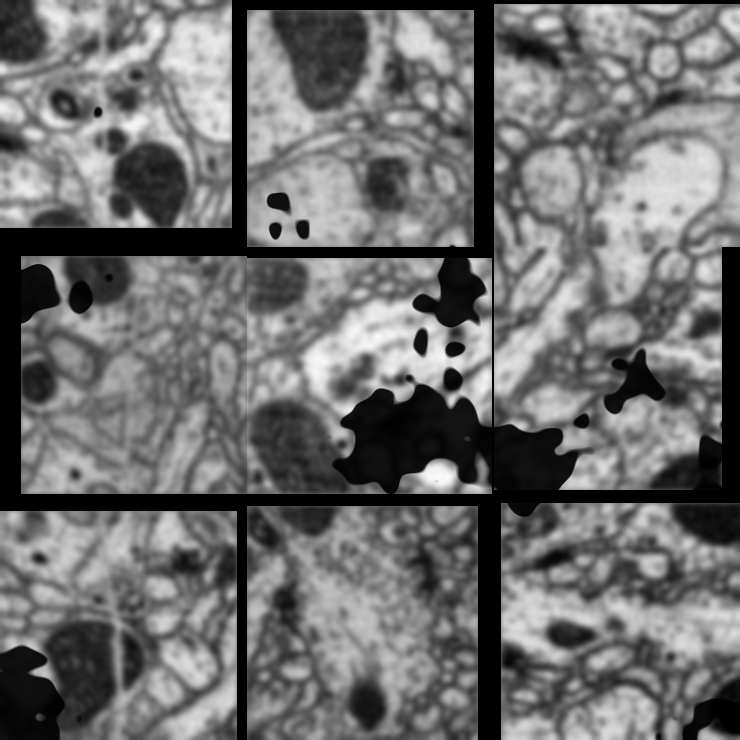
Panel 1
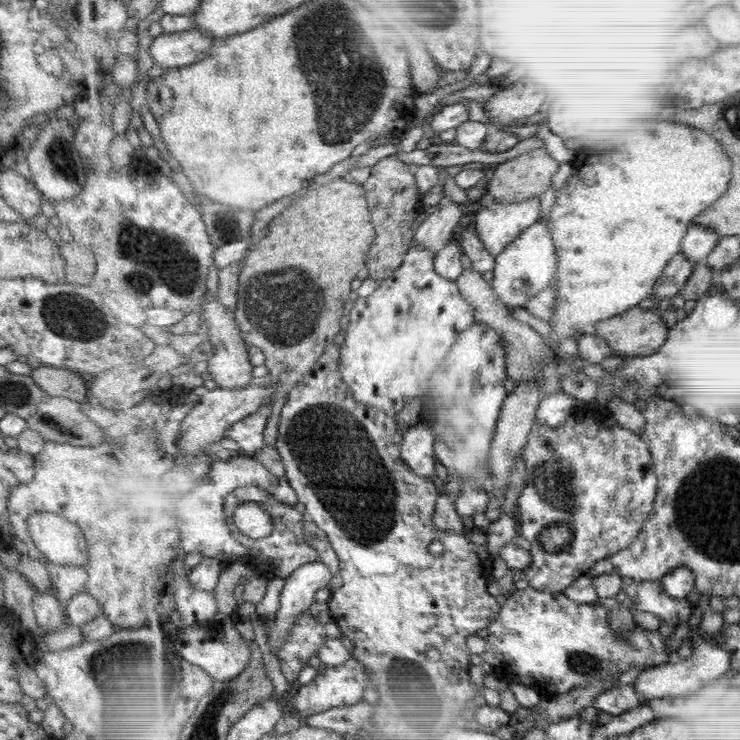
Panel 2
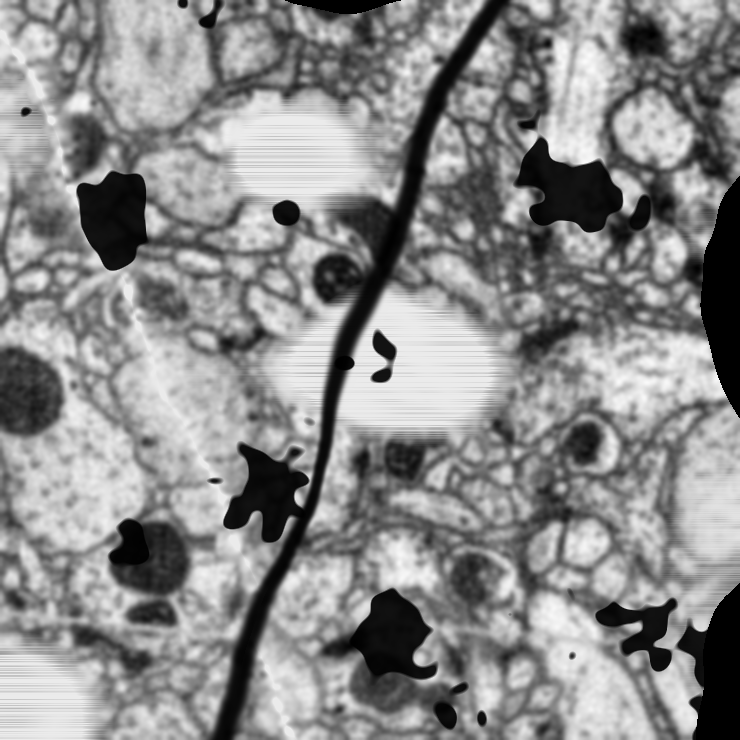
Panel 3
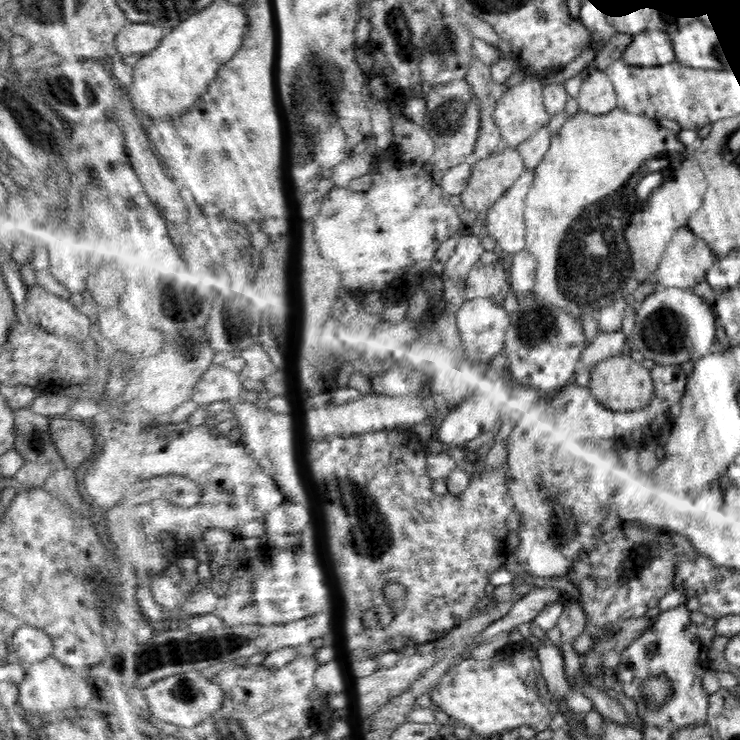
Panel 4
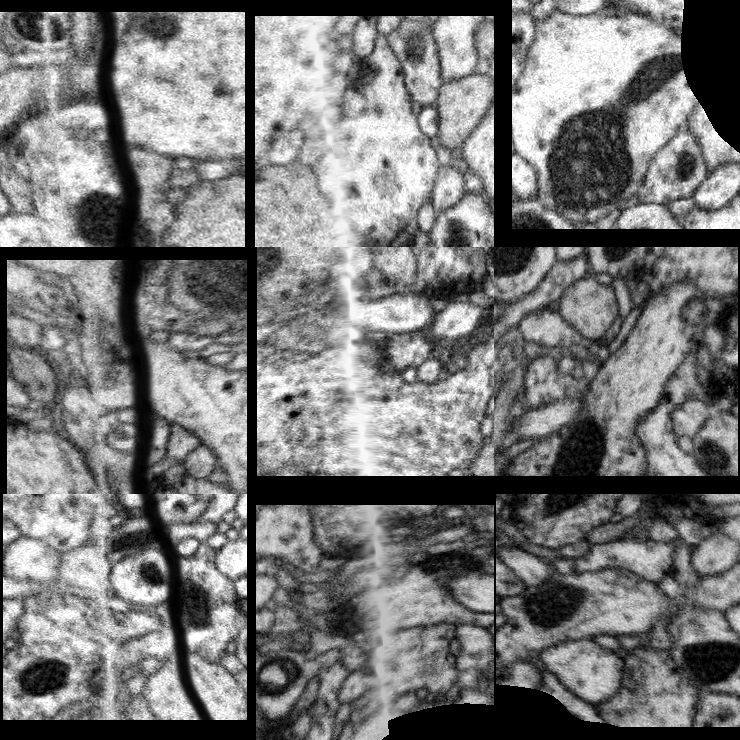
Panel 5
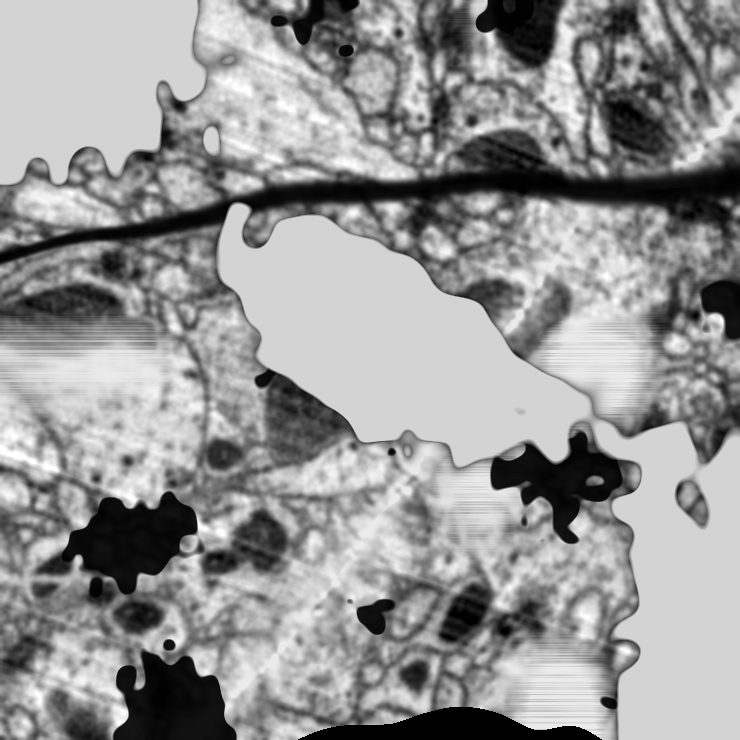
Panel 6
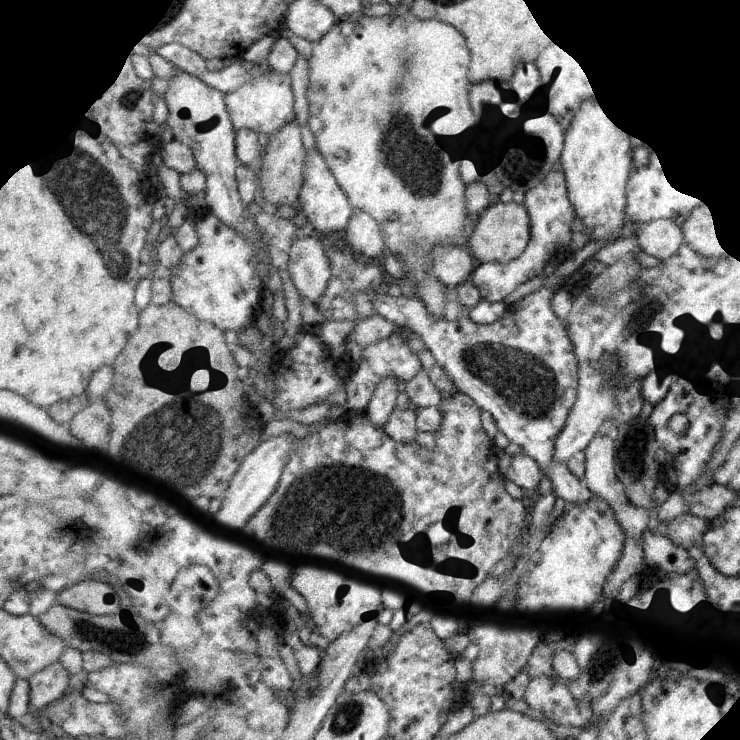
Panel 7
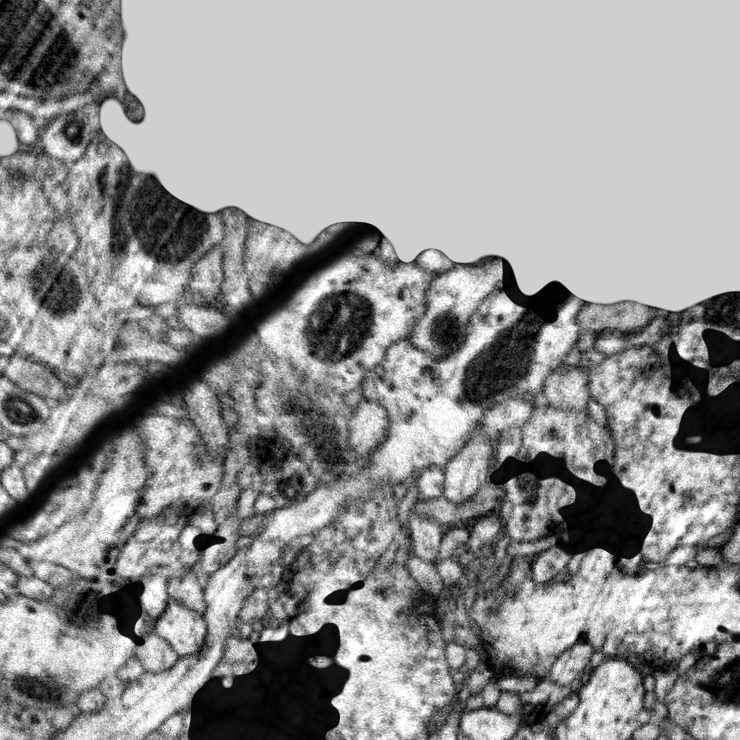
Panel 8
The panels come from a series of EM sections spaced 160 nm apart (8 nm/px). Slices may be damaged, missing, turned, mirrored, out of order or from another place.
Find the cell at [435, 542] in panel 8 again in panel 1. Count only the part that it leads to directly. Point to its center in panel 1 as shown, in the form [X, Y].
[396, 533]

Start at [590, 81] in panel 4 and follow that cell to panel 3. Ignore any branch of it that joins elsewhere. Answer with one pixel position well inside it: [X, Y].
[41, 38]

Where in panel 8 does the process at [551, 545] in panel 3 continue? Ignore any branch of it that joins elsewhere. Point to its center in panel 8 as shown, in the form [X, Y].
[186, 587]

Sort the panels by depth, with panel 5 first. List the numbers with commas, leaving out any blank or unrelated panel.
5, 4, 7, 6, 2, 1, 8, 3

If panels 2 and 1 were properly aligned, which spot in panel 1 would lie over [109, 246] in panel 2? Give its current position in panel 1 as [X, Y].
[102, 169]

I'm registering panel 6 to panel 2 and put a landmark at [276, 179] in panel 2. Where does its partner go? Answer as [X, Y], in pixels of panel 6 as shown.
[184, 394]

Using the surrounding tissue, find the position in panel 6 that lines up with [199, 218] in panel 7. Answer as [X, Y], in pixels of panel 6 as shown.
[157, 242]

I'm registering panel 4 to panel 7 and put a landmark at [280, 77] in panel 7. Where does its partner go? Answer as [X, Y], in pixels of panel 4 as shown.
[548, 122]

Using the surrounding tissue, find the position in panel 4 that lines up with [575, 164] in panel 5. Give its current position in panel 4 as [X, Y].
[584, 251]

